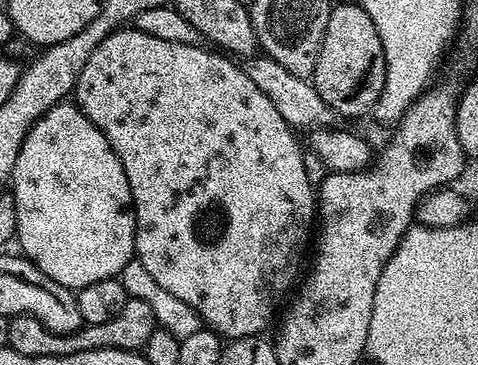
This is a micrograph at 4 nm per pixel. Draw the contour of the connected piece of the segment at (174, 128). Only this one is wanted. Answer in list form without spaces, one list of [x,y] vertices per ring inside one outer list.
[[[121,29],[107,35],[96,46],[94,53],[90,53],[90,61],[86,61],[82,74],[78,76],[74,92],[76,106],[82,113],[86,113],[86,117],[90,117],[90,121],[94,121],[94,125],[98,125],[98,129],[102,129],[106,141],[110,141],[110,149],[114,149],[118,161],[122,161],[122,169],[126,169],[132,206],[136,209],[135,258],[146,265],[147,272],[163,289],[194,309],[205,328],[215,331],[228,341],[245,339],[248,335],[260,335],[267,329],[280,298],[288,290],[293,290],[301,274],[300,258],[304,255],[308,234],[311,231],[313,234],[314,220],[318,215],[318,195],[314,184],[306,181],[304,151],[302,143],[300,147],[296,140],[297,132],[284,120],[282,113],[274,109],[270,97],[266,97],[266,93],[262,93],[262,89],[258,89],[258,85],[250,81],[247,70],[236,63],[239,62],[233,61],[227,54],[204,45],[178,45],[178,41],[161,41],[159,37],[150,37],[150,33]]]

